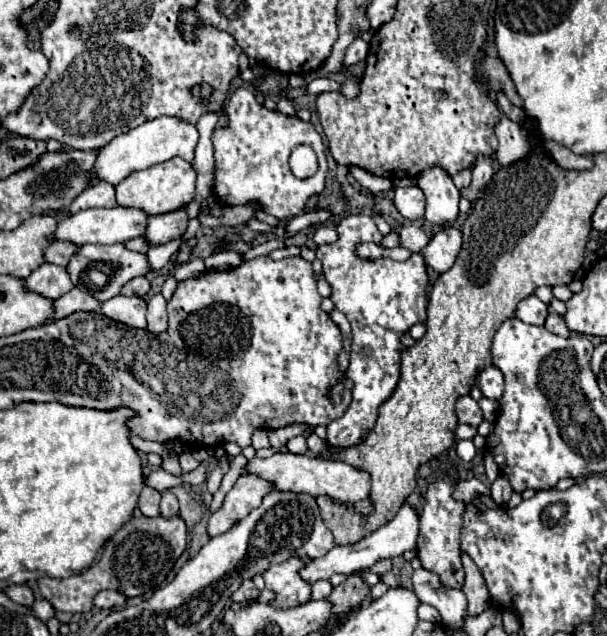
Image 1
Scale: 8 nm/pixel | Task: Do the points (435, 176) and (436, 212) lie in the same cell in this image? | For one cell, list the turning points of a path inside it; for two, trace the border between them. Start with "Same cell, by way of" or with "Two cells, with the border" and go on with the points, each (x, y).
Same cell, by way of (444, 202)

